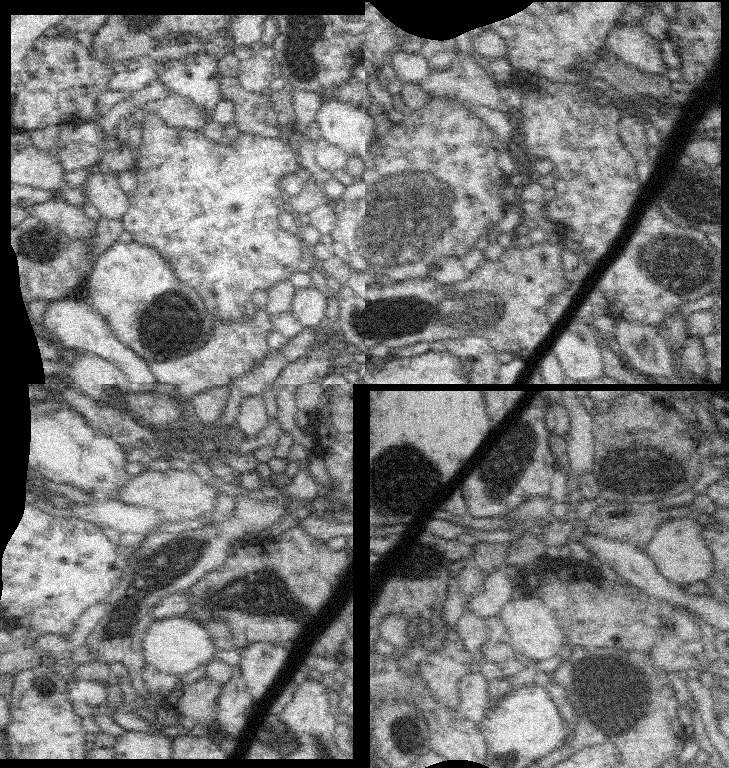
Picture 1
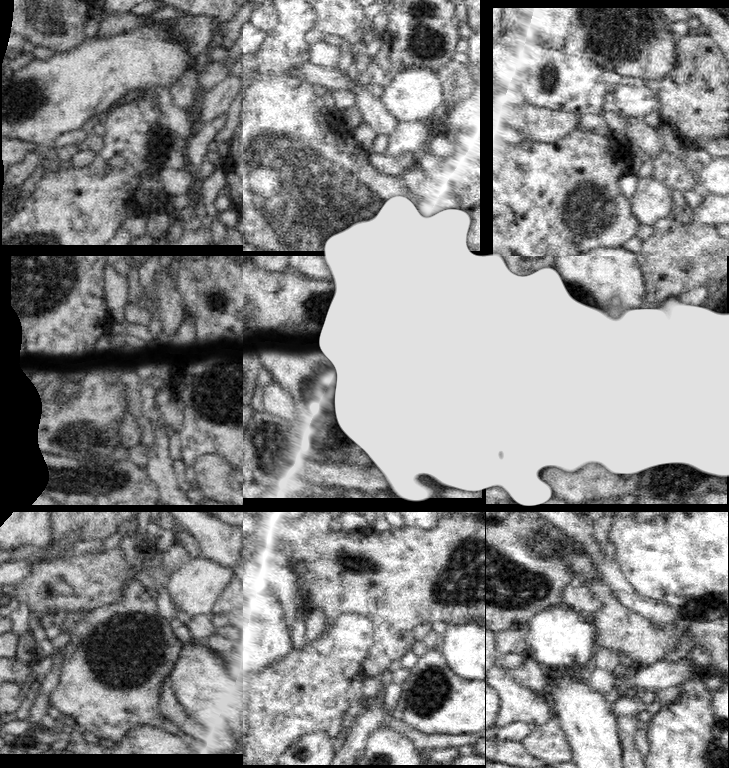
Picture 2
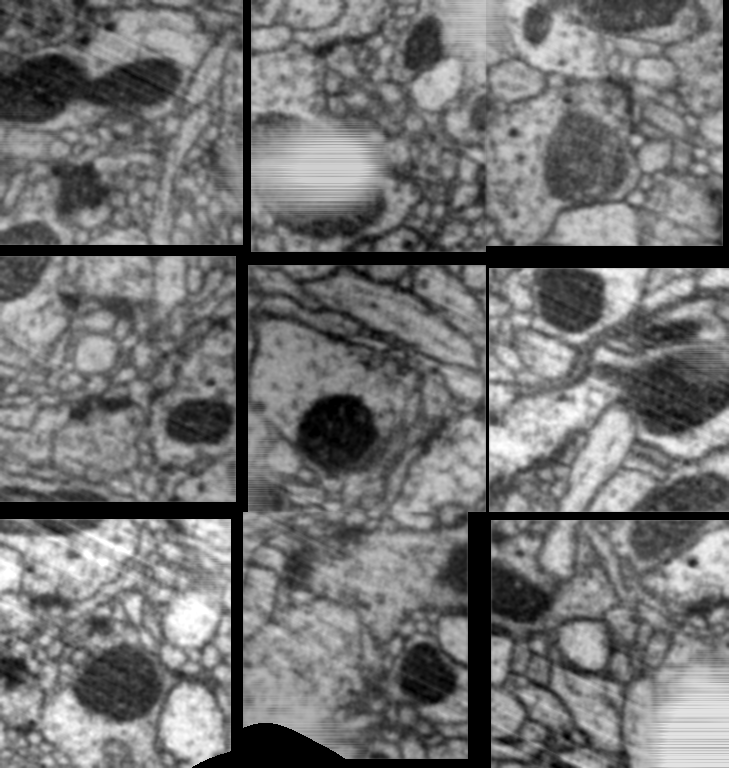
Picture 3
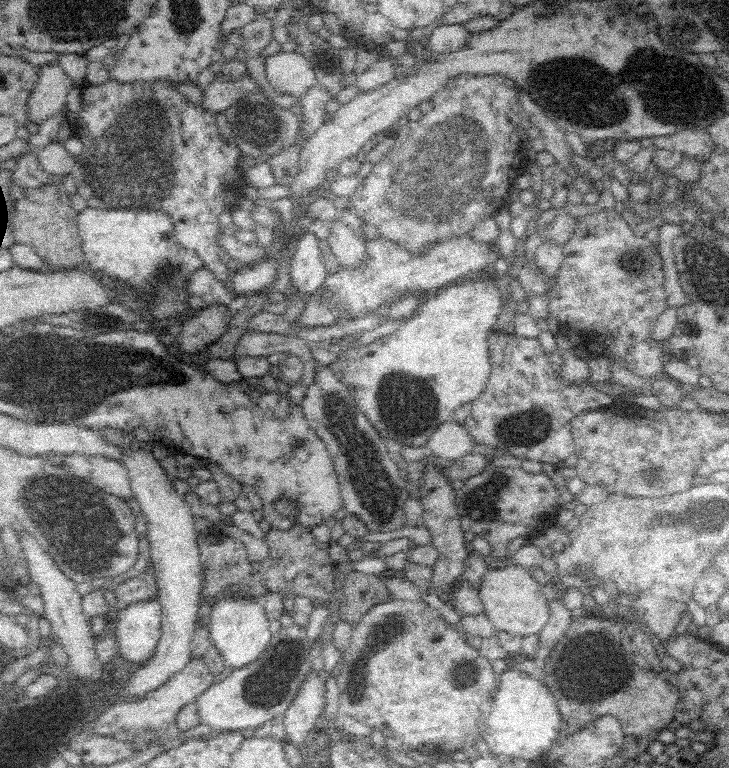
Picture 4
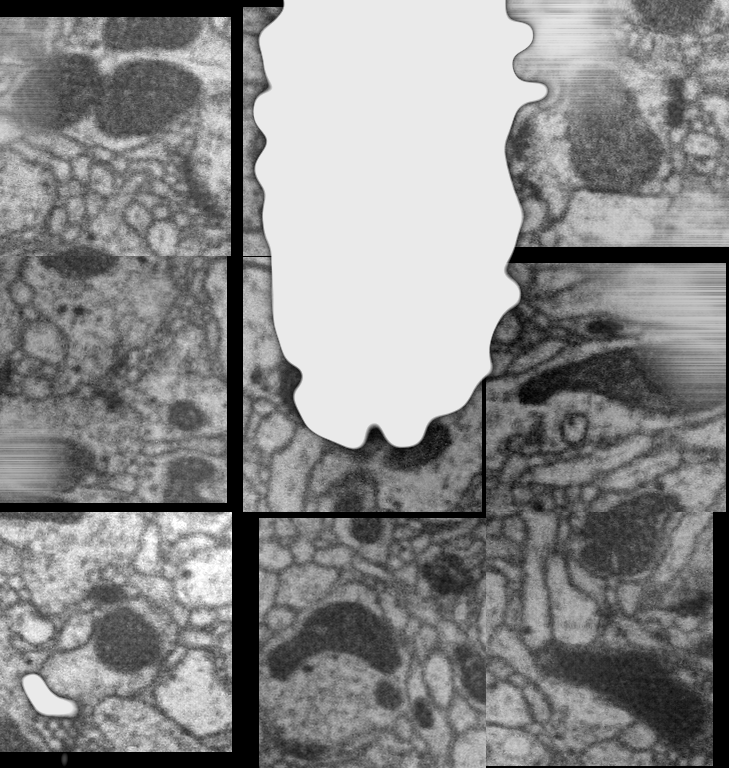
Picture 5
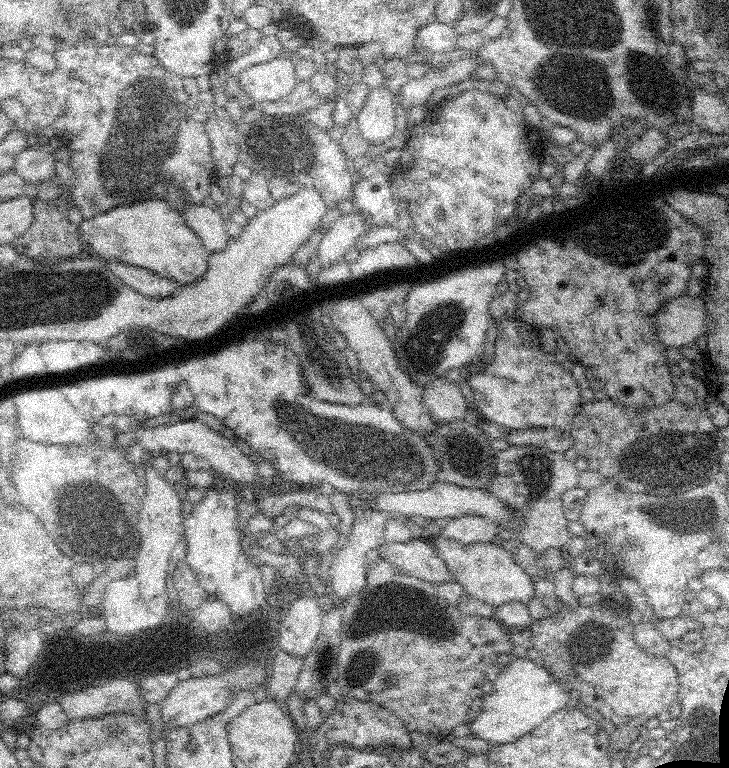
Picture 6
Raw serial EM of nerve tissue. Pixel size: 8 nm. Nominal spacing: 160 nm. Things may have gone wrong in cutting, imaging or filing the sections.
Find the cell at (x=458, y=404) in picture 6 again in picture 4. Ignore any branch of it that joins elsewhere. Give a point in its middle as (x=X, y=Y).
(x=451, y=441)

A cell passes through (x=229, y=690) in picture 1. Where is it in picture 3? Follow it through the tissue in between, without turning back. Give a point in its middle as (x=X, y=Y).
(x=540, y=707)

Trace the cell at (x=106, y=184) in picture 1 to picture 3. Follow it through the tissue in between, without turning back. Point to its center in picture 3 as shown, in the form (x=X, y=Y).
(x=656, y=154)

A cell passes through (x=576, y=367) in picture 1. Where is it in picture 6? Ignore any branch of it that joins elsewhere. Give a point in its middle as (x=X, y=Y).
(x=680, y=322)

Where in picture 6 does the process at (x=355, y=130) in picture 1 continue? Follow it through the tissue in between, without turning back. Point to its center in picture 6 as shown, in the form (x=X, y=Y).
(x=274, y=80)

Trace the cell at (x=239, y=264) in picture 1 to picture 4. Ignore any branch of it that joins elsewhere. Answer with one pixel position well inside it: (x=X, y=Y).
(x=146, y=147)

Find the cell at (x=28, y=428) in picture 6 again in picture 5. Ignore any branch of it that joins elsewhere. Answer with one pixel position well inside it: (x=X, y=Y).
(x=649, y=467)

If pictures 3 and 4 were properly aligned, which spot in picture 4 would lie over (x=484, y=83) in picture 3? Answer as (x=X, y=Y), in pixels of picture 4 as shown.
(x=252, y=87)

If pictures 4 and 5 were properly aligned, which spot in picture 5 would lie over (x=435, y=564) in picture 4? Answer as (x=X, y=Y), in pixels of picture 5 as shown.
(x=308, y=569)

